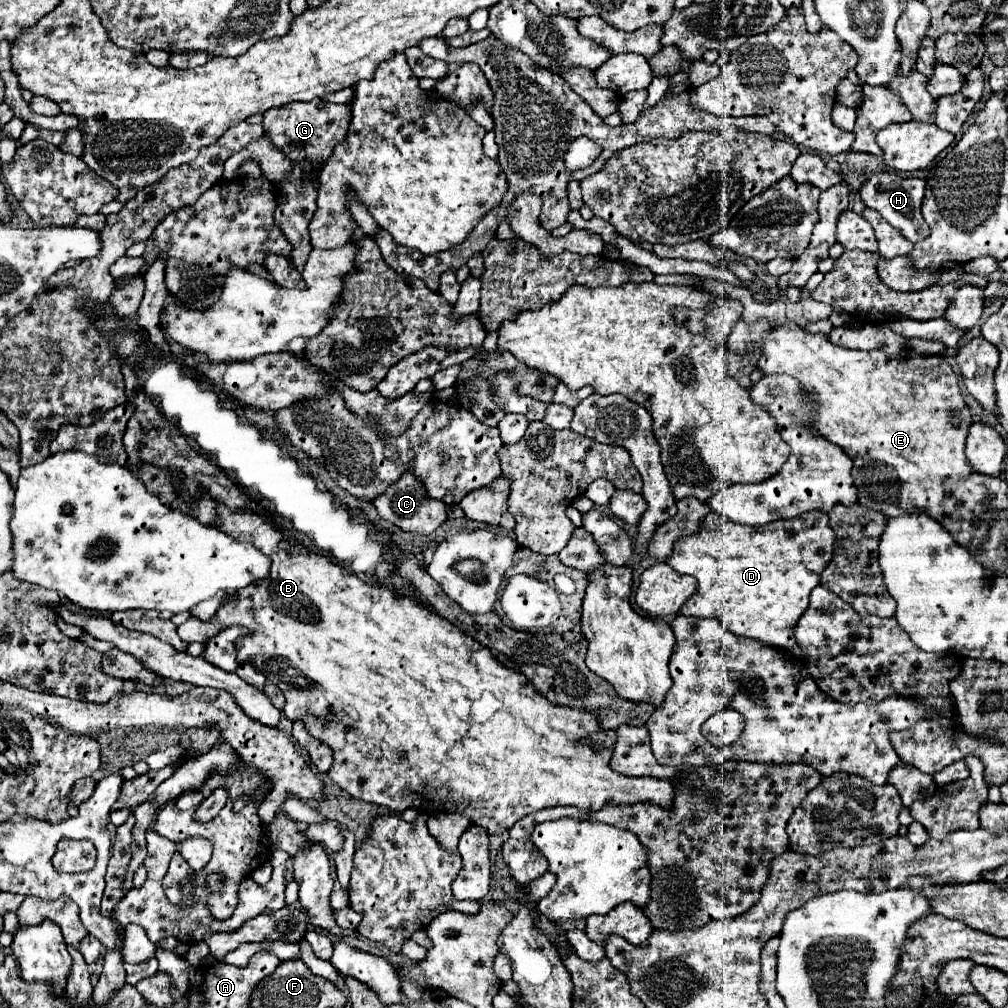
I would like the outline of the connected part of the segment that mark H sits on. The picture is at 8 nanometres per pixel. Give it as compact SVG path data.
M876 172L862 184L860 196L868 208L882 214L882 218L886 222L890 222L894 228L898 228L910 242L918 242L928 236L928 224L924 222L924 218L920 214L924 186L926 186L926 182L922 178L902 178L896 172Z

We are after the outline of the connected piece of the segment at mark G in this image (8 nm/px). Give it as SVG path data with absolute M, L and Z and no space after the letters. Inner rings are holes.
M322 98L310 102L290 102L288 106L266 110L264 114L262 122L264 136L276 146L276 150L280 150L292 162L292 170L288 172L288 176L280 184L274 184L274 194L276 194L274 222L292 244L292 262L300 272L312 252L308 224L316 212L316 198L318 198L314 178L318 176L316 172L322 168L324 160L332 156L334 146L346 138L350 122L352 122L352 112L348 104L332 104Z

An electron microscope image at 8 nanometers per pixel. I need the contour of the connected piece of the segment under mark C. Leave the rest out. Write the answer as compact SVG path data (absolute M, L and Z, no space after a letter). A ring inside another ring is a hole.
M408 470L408 474L404 474L404 478L398 478L392 486L388 486L388 490L384 494L380 494L380 498L374 500L374 506L380 514L380 518L384 518L386 522L390 522L406 532L414 532L414 534L430 534L448 518L444 502L428 498L424 484L412 474L412 470Z

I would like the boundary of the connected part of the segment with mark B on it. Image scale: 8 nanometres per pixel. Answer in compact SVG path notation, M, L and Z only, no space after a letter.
M142 462L142 466L130 468L136 478L140 478L144 482L144 486L156 494L166 506L176 508L196 520L200 520L202 524L210 524L216 526L218 530L222 530L224 534L240 540L240 542L252 542L258 550L264 550L264 554L272 560L270 564L270 574L268 578L248 584L246 588L240 588L232 594L226 594L222 600L220 610L208 620L202 622L196 616L190 616L184 624L178 626L178 636L184 642L208 642L212 636L220 634L222 630L226 630L228 626L242 626L246 628L250 634L242 636L236 640L236 652L238 652L238 664L252 664L258 672L266 674L266 678L276 684L284 698L286 704L282 708L284 716L292 722L302 722L304 728L308 730L308 734L312 734L314 738L320 738L320 742L324 742L332 752L334 752L334 762L328 770L328 776L332 778L332 782L336 782L342 790L346 790L350 796L360 798L364 802L372 802L378 806L386 806L394 812L404 812L408 808L418 808L420 812L428 812L428 814L440 814L440 812L452 812L452 814L462 814L466 818L470 818L474 824L486 828L486 832L502 832L502 830L510 830L514 826L514 822L518 822L520 818L524 818L530 812L542 810L542 808L550 808L550 806L576 806L580 810L600 810L604 804L608 804L610 800L614 800L616 804L636 804L636 802L656 802L664 808L672 806L672 796L674 796L674 784L666 782L666 780L658 780L658 778L630 778L624 774L614 772L608 764L610 764L610 756L612 750L602 750L602 752L594 752L584 740L586 736L590 736L592 732L600 730L596 718L590 712L580 712L574 708L566 708L566 706L554 706L550 704L544 696L540 696L530 680L510 668L504 668L488 648L480 646L476 640L472 640L470 636L462 634L456 626L452 626L448 620L440 618L438 614L434 614L430 608L418 604L414 598L408 598L404 594L400 594L398 590L390 588L390 586L380 586L380 584L372 584L368 580L362 580L360 576L356 576L354 572L348 574L346 568L342 568L338 562L330 560L328 556L320 556L316 552L310 552L304 544L300 542L292 542L292 550L280 550L280 542L284 542L286 534L276 528L274 524L270 524L264 516L260 514L252 514L252 510L236 510L236 514L232 514L232 510L228 510L228 506L212 506L212 502L208 502L208 498L204 498L204 502L196 502L196 506L188 506L188 502L184 502L184 498L180 498L180 494L176 496L176 482L172 478L172 474L168 474L166 470L160 470L160 466L152 466L150 462Z

